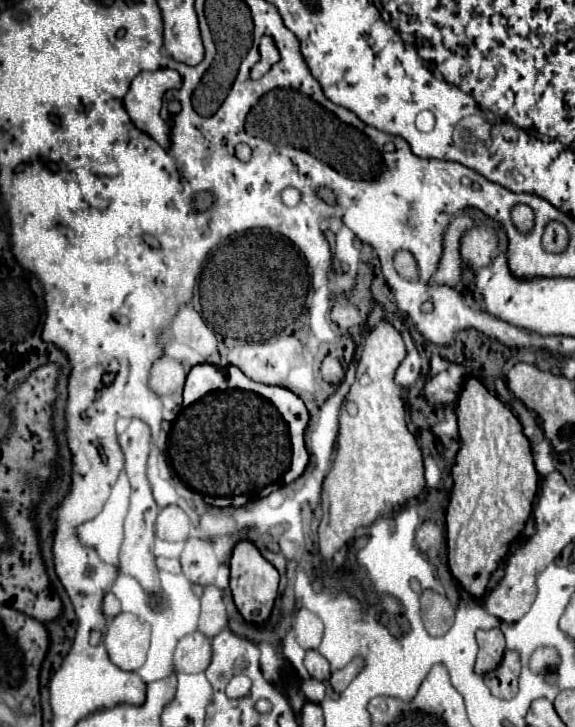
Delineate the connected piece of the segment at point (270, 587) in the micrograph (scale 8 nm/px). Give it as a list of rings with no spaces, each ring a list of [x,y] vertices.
[[[247,539],[239,541],[231,557],[231,591],[233,591],[234,603],[245,621],[263,623],[269,617],[277,597],[277,585],[279,585],[277,569],[265,557],[261,557],[255,543]]]

